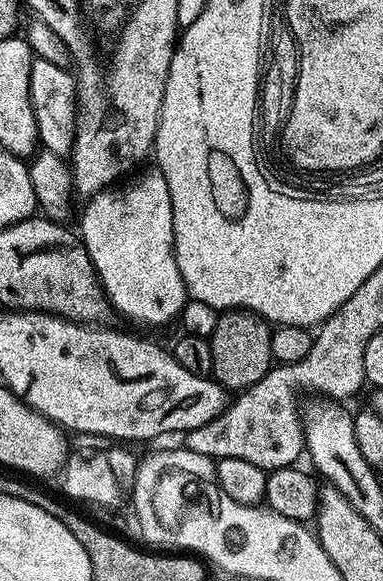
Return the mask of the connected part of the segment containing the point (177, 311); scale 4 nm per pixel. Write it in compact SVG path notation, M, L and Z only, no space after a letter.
M152 171L143 173L138 180L125 182L130 184L122 183L90 197L81 212L79 235L89 261L93 263L93 270L97 273L97 281L101 283L108 307L110 304L119 315L137 324L169 324L180 317L187 293L179 274L179 266L175 262L171 190L167 190L167 178L163 178L161 171Z

